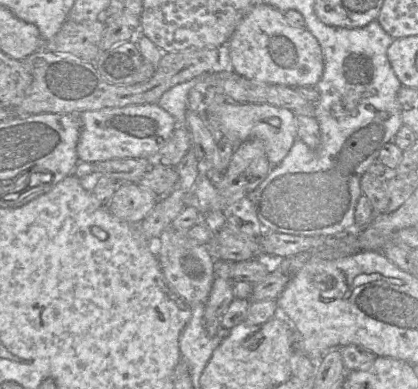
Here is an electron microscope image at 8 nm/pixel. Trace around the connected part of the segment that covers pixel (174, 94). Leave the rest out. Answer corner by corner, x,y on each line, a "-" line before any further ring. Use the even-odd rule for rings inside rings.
202,75
166,91
156,104
173,116
178,126
186,126
188,111
188,94
193,88
206,91
206,77

